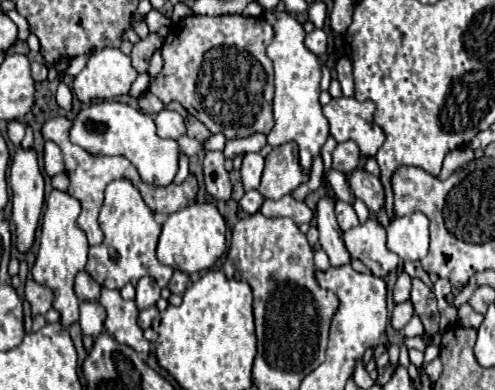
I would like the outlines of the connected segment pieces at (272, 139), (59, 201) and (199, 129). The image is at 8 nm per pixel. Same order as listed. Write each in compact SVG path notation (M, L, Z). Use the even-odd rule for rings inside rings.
M286 11L266 13L266 21L274 27L276 37L268 47L268 57L274 63L274 127L268 133L268 145L278 147L282 143L294 141L300 149L300 167L304 173L310 173L312 161L320 155L322 145L326 143L330 129L328 119L322 113L318 101L320 95L320 61L314 53L304 47L304 29L302 25Z
M52 191L46 199L46 209L42 217L42 237L40 237L40 251L36 255L36 263L32 267L32 279L40 285L46 285L54 293L52 307L60 313L60 323L68 329L72 323L78 321L78 297L74 295L74 277L78 271L84 269L88 259L88 241L84 231L76 225L80 215L80 203L62 191Z
M172 101L172 103L168 103L166 105L168 109L172 109L172 111L178 111L182 117L184 117L184 121L186 121L186 127L188 127L188 135L190 137L194 137L194 139L198 139L198 141L206 141L212 133L206 129L206 125L204 123L200 123L196 117L192 117L180 103L176 103L176 101Z

